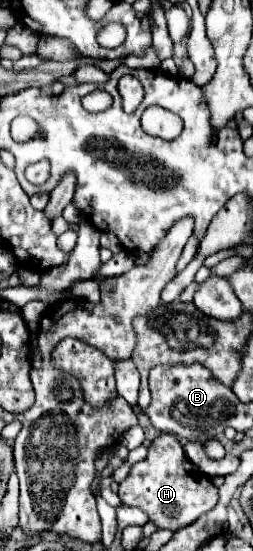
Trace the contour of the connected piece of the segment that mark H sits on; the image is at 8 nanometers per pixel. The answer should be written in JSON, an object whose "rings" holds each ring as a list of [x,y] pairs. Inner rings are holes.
{"rings":[[[162,434],[154,440],[148,456],[130,468],[130,474],[120,482],[118,496],[122,504],[136,506],[148,514],[158,530],[176,532],[218,504],[218,486],[202,474],[184,454],[182,444],[174,434]]]}

